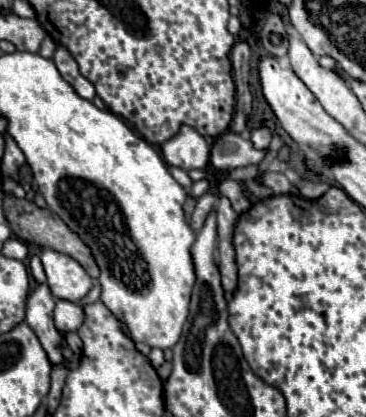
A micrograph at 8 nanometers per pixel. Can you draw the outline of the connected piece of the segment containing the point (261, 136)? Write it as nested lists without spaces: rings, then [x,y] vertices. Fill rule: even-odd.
[[[259,127],[251,133],[251,141],[257,149],[267,149],[269,147],[269,141],[271,141],[271,131],[269,127]]]

